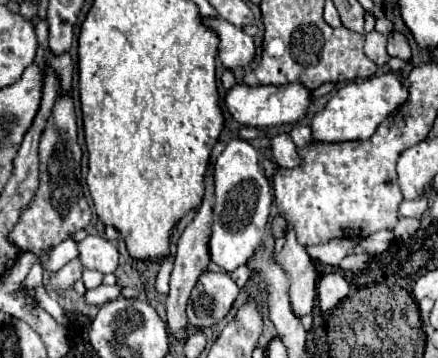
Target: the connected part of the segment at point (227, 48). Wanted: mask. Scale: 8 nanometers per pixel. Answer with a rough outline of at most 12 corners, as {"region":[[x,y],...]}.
{"region":[[205,17],[219,35],[227,69],[247,67],[253,37],[225,19]]}

